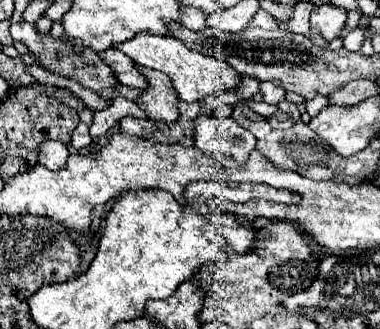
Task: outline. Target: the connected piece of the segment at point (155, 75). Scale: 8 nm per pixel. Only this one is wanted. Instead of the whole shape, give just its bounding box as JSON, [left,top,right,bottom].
[135,64,179,124]

